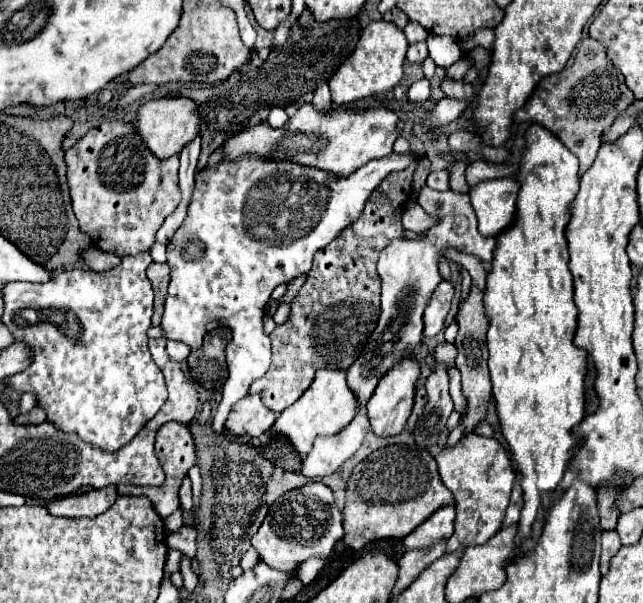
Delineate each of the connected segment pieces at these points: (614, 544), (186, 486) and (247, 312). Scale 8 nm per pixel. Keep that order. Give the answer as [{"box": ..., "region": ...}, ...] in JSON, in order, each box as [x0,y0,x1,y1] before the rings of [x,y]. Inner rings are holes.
[{"box":[600,531,622,575],"region":[[[604,531],[602,533],[602,559],[600,559],[600,573],[602,575],[608,573],[608,563],[620,547],[622,547],[622,543],[620,543],[616,531]]]},{"box":[180,475,192,509],"region":[[[188,475],[182,479],[182,485],[180,485],[180,501],[182,501],[184,509],[192,507],[192,483],[190,483]]]},{"box":[162,153,420,433],"region":[[[392,153],[384,159],[372,159],[358,171],[354,171],[348,177],[336,177],[332,173],[320,171],[316,167],[302,167],[290,161],[270,161],[270,159],[258,159],[258,157],[242,157],[236,163],[220,161],[216,167],[196,173],[196,189],[192,195],[192,201],[188,205],[188,213],[180,229],[174,233],[172,241],[168,243],[168,265],[170,265],[170,285],[168,285],[168,297],[164,303],[164,315],[162,315],[162,329],[168,339],[184,341],[192,349],[198,349],[202,345],[202,337],[220,325],[226,325],[232,329],[233,338],[226,348],[226,363],[229,376],[224,383],[222,401],[216,409],[216,415],[212,419],[212,431],[222,433],[224,421],[228,417],[230,407],[248,395],[248,387],[252,381],[260,379],[270,365],[270,339],[262,329],[262,317],[264,307],[270,299],[270,293],[280,283],[290,283],[298,275],[306,275],[312,269],[312,257],[318,249],[326,247],[344,227],[352,225],[362,209],[370,193],[380,185],[380,181],[392,173],[402,171],[410,163],[416,163],[420,159],[418,153]],[[296,181],[296,185],[302,181],[304,185],[304,223],[300,225],[300,215],[296,211],[296,219],[290,217],[286,211],[292,207],[286,205],[288,191],[286,187]],[[282,215],[288,219],[280,223]],[[188,243],[200,243],[204,249],[200,259],[186,259],[186,247]]]}]

